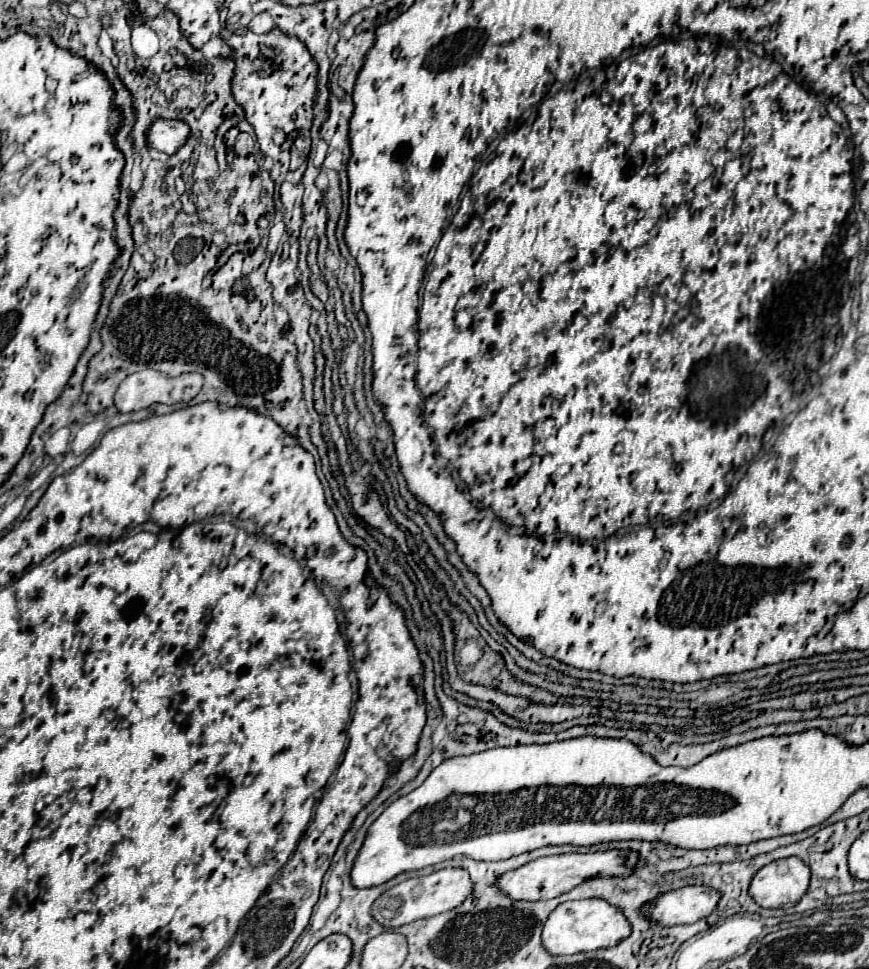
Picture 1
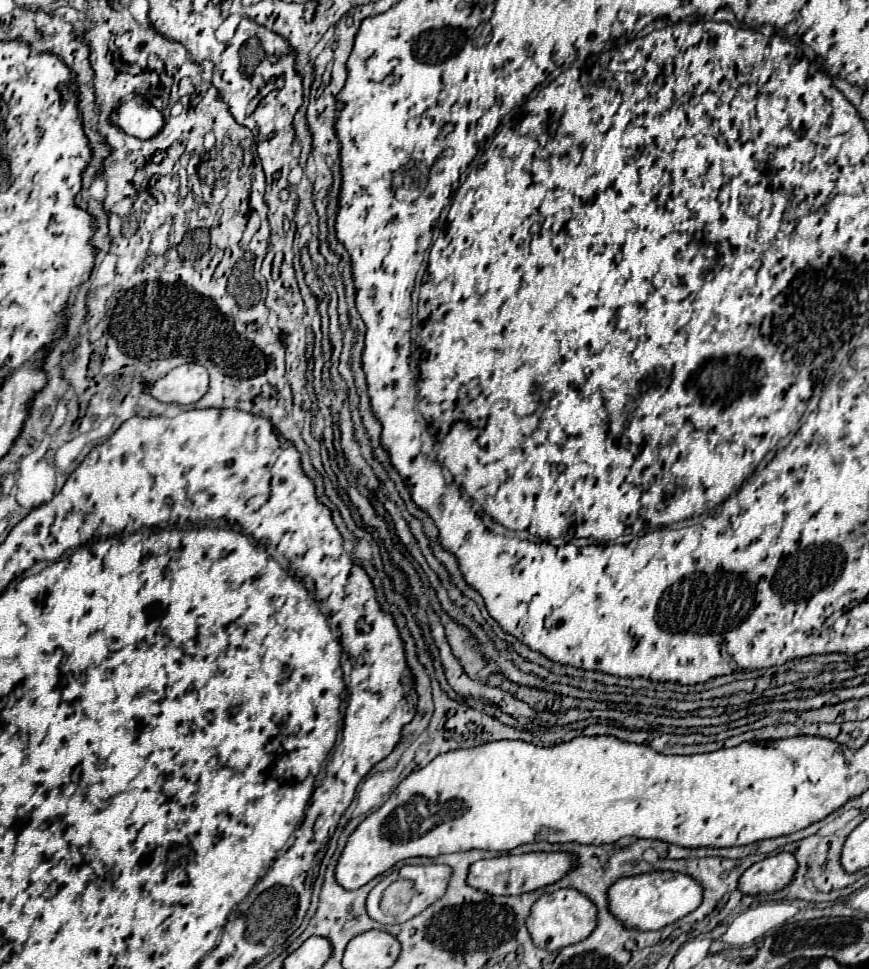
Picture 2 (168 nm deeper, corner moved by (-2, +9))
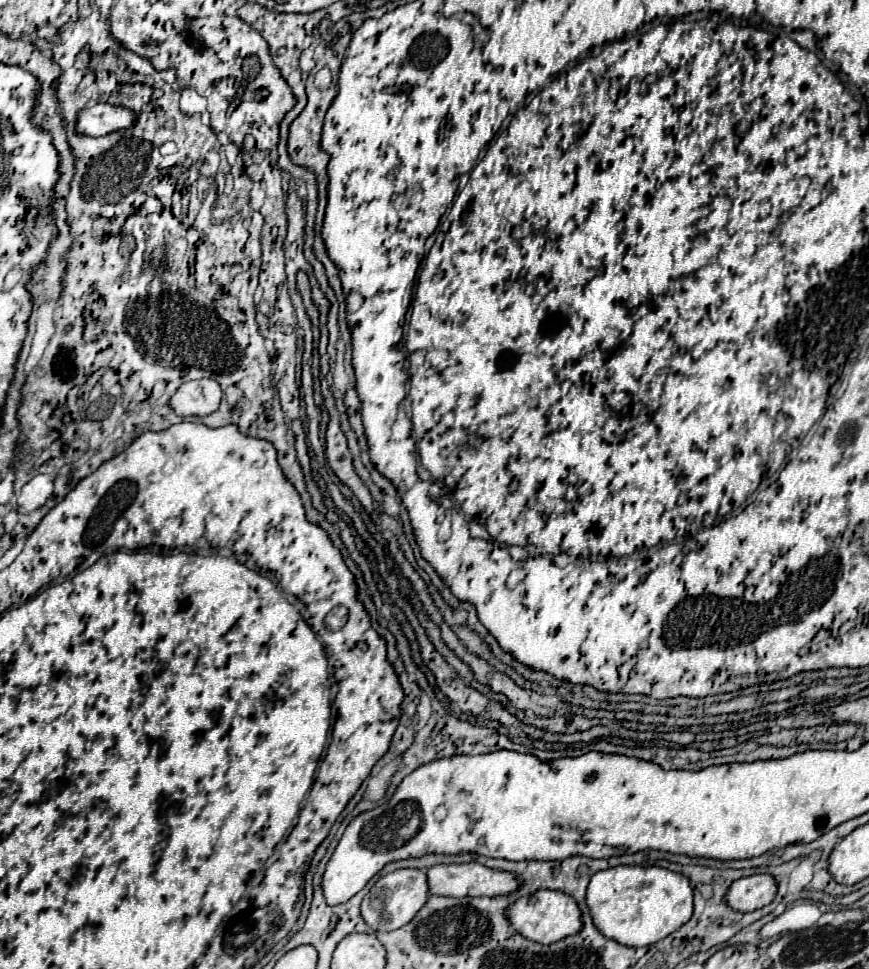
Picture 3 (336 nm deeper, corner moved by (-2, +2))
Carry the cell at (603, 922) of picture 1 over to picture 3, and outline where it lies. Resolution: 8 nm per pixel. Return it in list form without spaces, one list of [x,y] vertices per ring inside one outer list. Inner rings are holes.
[[[540,890],[532,894],[530,898],[520,898],[508,908],[508,920],[512,926],[526,936],[528,940],[534,940],[538,944],[554,944],[558,940],[564,940],[568,936],[574,936],[582,930],[582,912],[576,904],[576,900],[564,892],[558,890]]]

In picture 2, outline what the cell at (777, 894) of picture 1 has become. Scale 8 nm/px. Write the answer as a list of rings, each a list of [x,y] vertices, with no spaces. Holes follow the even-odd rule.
[[[778,853],[760,863],[754,863],[740,877],[740,893],[744,895],[776,893],[794,879],[796,865],[798,863],[790,853]]]

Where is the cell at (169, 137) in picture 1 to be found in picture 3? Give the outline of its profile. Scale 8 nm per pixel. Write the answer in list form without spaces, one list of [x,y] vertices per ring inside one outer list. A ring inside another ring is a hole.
[[[98,102],[90,110],[82,110],[76,130],[86,136],[104,136],[116,130],[126,130],[136,124],[136,114],[130,108]]]

